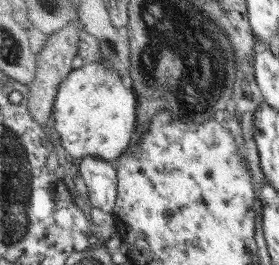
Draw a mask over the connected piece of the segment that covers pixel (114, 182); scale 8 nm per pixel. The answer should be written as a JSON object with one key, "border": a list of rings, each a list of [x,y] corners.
{"border":[[[87,155],[80,161],[77,170],[87,186],[89,206],[113,213],[119,186],[116,164],[95,155]]]}

